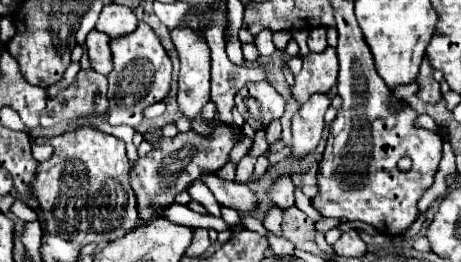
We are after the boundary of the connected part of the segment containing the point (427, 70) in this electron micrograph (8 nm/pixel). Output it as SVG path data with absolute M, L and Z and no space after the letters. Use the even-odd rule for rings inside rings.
M424 55L422 63L420 63L420 71L418 71L416 79L414 79L414 83L418 85L418 93L416 93L416 95L418 95L418 99L422 99L424 103L438 103L438 101L442 99L440 85L434 81L432 71L434 71L434 67L430 65L428 57Z

